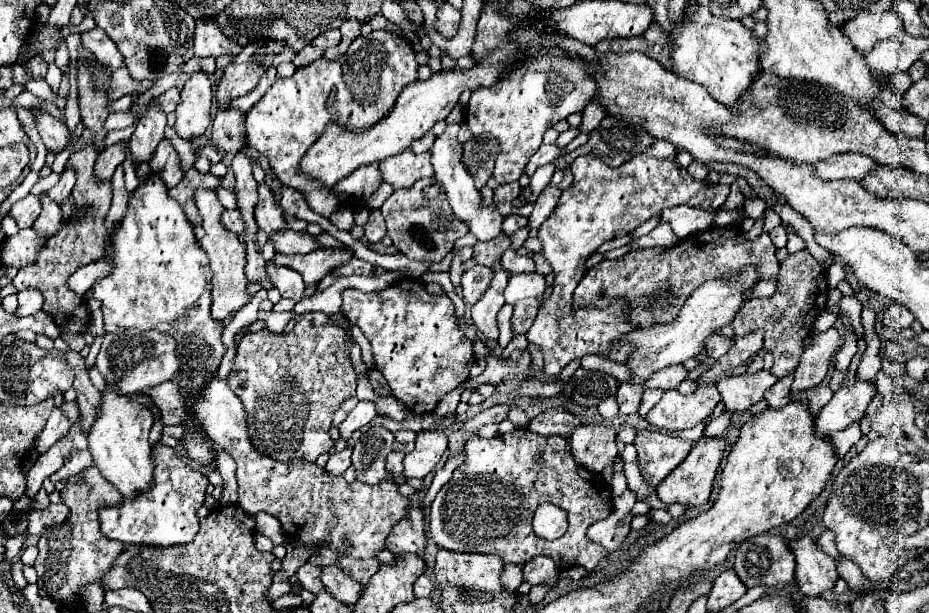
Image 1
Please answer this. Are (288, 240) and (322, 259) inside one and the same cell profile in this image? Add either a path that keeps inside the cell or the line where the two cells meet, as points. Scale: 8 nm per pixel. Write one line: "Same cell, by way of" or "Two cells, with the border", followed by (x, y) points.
Two cells, with the border (276, 252), (283, 253), (284, 255), (306, 254), (323, 248)

